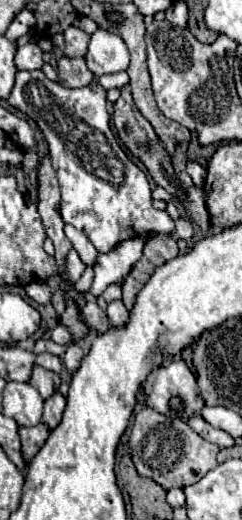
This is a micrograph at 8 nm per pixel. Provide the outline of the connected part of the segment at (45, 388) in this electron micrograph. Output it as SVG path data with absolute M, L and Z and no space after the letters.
M34 365L30 385L36 387L40 391L40 395L46 399L46 397L50 397L50 393L54 393L60 387L60 377L54 371L48 371L48 369L42 369L40 365Z

